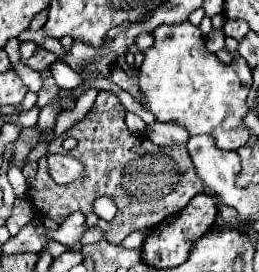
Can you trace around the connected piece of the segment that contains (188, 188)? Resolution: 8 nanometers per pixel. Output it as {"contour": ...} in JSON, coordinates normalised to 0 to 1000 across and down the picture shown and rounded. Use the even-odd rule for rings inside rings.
{"contour":[[[382,338],[359,397],[328,419],[328,434],[189,522],[197,566],[266,566],[313,588],[336,618],[336,647],[282,676],[228,684],[181,632],[181,574],[158,574],[143,588],[151,625],[120,691],[120,743],[166,794],[236,824],[274,779],[313,772],[344,801],[344,831],[390,838],[421,890],[467,897],[475,875],[514,846],[622,824],[629,809],[699,779],[753,713],[784,706],[784,676],[753,640],[714,537],[606,537],[568,500],[506,493],[483,463],[483,419],[483,390],[436,338]],[[266,500],[297,515],[297,544],[251,559],[243,515]],[[375,721],[429,721],[444,735],[459,787],[429,816],[405,816],[359,787],[351,757]]]}

